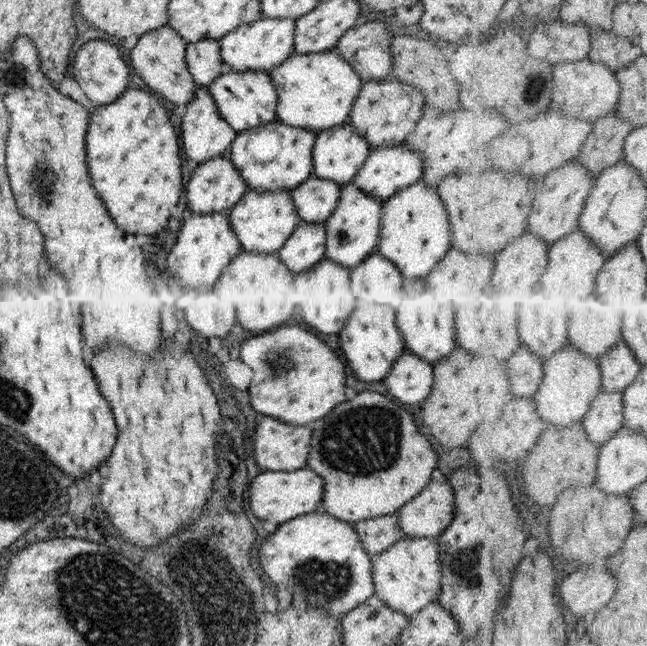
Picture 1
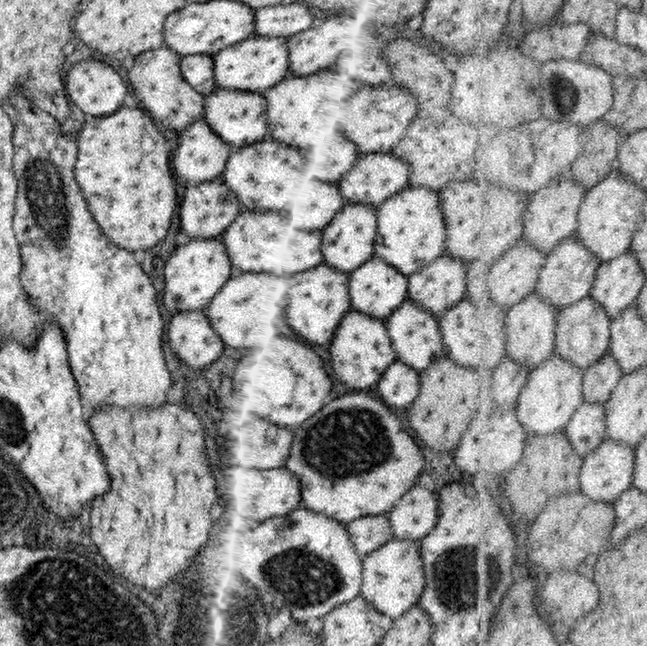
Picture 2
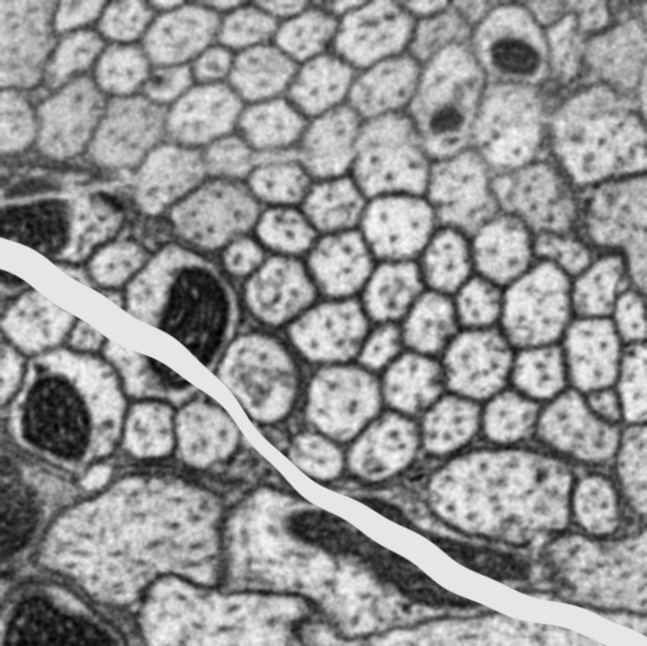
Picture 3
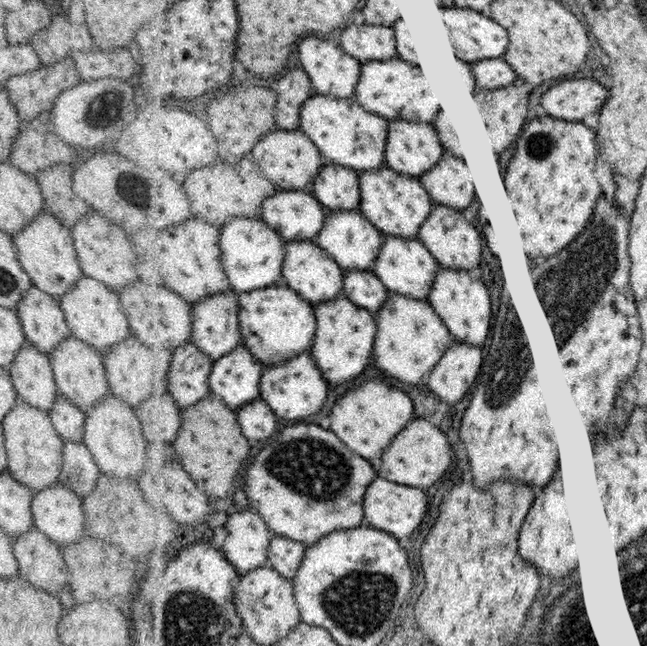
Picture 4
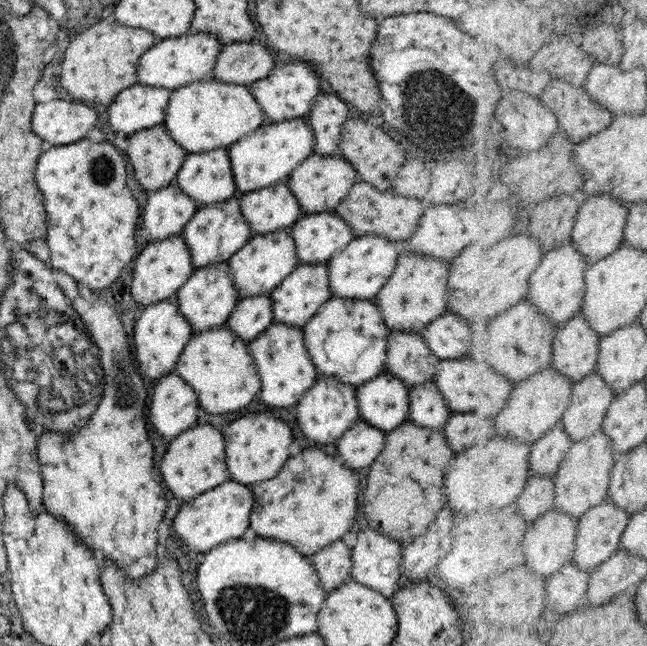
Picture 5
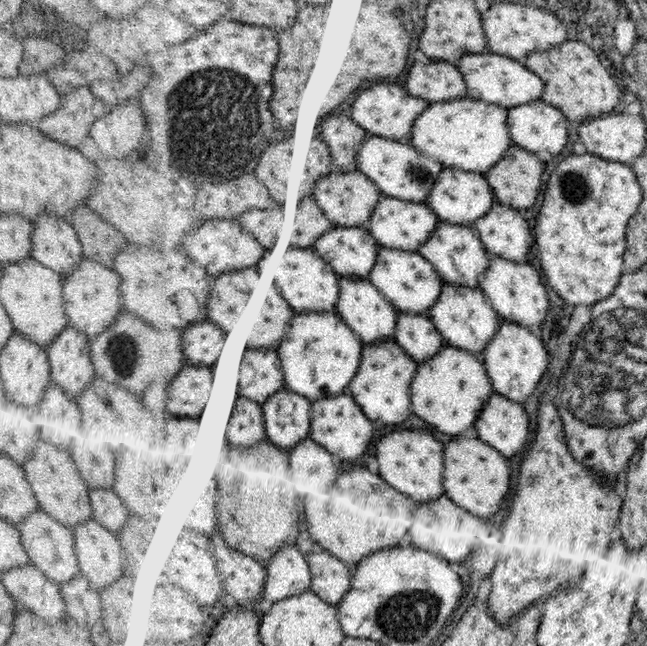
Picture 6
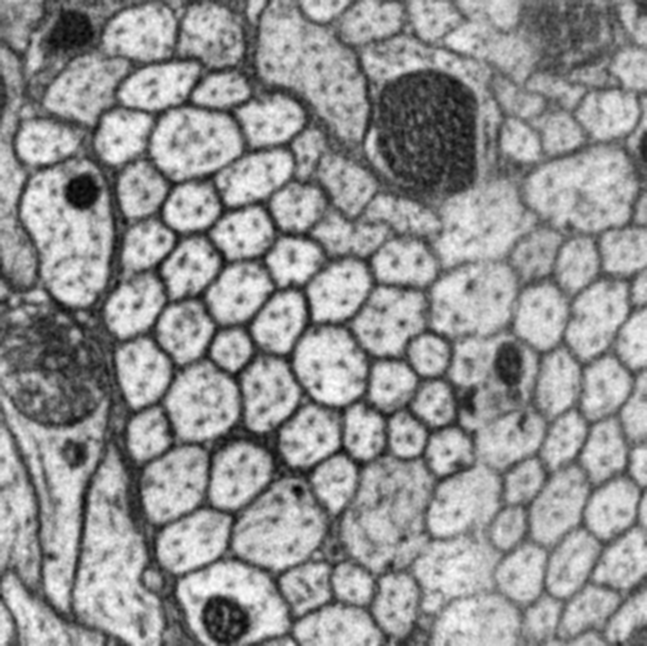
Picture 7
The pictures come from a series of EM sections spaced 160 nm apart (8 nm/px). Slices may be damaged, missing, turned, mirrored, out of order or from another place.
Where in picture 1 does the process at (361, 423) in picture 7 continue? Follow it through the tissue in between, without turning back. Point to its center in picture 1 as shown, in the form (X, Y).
(426, 315)

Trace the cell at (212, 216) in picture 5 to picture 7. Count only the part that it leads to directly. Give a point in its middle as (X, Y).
(187, 271)

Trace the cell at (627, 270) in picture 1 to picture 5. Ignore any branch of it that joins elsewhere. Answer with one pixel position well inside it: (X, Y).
(577, 348)

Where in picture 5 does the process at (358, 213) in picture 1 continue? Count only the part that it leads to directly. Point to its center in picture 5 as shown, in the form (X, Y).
(304, 290)

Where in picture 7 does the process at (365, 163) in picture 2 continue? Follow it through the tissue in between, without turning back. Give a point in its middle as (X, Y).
(294, 259)

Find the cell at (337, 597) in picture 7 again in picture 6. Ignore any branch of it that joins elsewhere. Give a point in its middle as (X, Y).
(289, 575)

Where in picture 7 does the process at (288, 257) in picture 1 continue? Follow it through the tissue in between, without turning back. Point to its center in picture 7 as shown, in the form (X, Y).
(232, 351)

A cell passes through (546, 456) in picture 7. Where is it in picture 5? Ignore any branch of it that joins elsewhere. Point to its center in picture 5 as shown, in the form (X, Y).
(592, 397)

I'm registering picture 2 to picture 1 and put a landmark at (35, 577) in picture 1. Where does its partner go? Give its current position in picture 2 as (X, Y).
(28, 583)

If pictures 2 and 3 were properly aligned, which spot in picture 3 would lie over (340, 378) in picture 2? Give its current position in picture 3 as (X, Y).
(267, 305)

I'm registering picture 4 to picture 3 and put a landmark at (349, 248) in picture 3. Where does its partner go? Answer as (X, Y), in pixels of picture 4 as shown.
(255, 299)

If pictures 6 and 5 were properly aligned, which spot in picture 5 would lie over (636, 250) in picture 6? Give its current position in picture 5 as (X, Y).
(29, 245)

